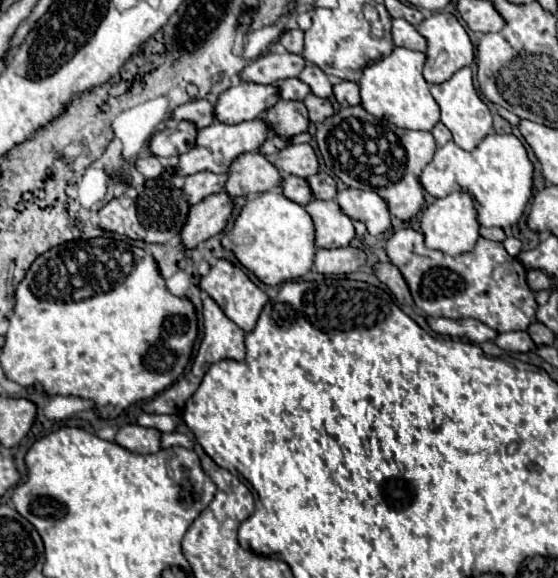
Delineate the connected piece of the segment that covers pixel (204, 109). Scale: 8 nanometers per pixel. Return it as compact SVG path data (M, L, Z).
M207 99L189 101L185 105L179 105L173 111L173 119L175 121L193 121L193 123L197 123L199 129L211 125L213 123L213 117L215 117L215 107Z

